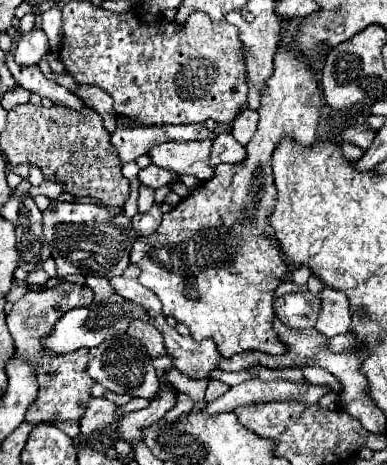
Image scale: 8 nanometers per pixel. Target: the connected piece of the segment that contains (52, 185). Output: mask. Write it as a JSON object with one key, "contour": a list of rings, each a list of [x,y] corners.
{"contour":[[[44,180],[44,184],[42,184],[42,186],[31,186],[27,193],[30,197],[42,195],[53,200],[60,194],[64,193],[64,186],[62,186],[62,184],[58,184],[58,182],[50,182],[50,180]]]}

